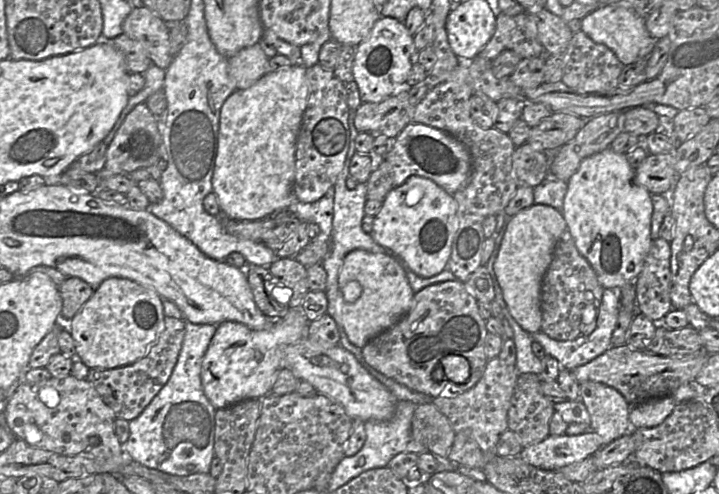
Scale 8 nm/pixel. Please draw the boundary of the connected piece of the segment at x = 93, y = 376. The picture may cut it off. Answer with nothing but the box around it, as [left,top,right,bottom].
[86,316,185,421]

